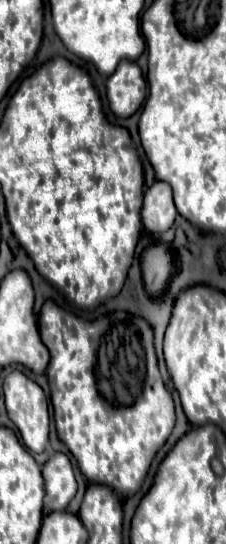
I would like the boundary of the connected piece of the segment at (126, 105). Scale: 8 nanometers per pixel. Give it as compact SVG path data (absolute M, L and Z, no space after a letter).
M121 60L115 72L107 78L107 100L115 116L131 116L147 96L145 78L137 62Z

